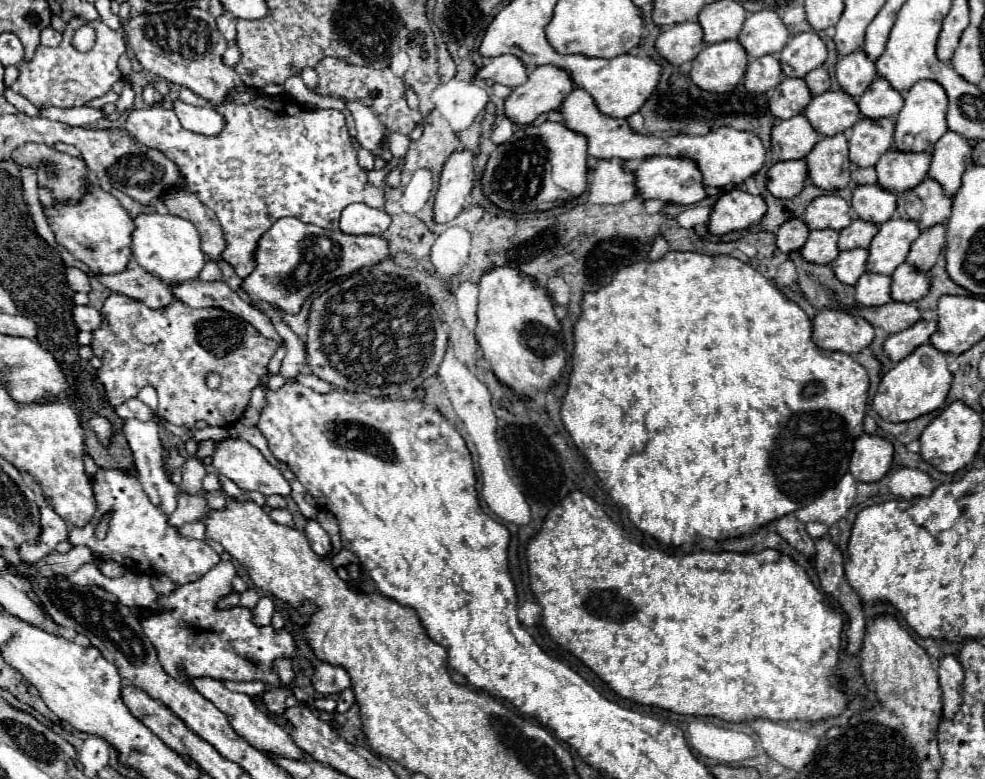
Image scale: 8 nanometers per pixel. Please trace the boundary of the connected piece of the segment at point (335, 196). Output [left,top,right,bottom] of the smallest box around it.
[124,87,384,277]

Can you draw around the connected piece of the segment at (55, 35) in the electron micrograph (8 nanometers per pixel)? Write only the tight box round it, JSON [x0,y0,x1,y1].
[40,27,62,47]

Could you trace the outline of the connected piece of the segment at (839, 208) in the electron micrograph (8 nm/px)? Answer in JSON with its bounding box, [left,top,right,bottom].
[804,195,852,229]

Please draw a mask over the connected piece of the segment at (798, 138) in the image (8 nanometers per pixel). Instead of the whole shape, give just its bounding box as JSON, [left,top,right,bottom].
[772,115,818,161]

